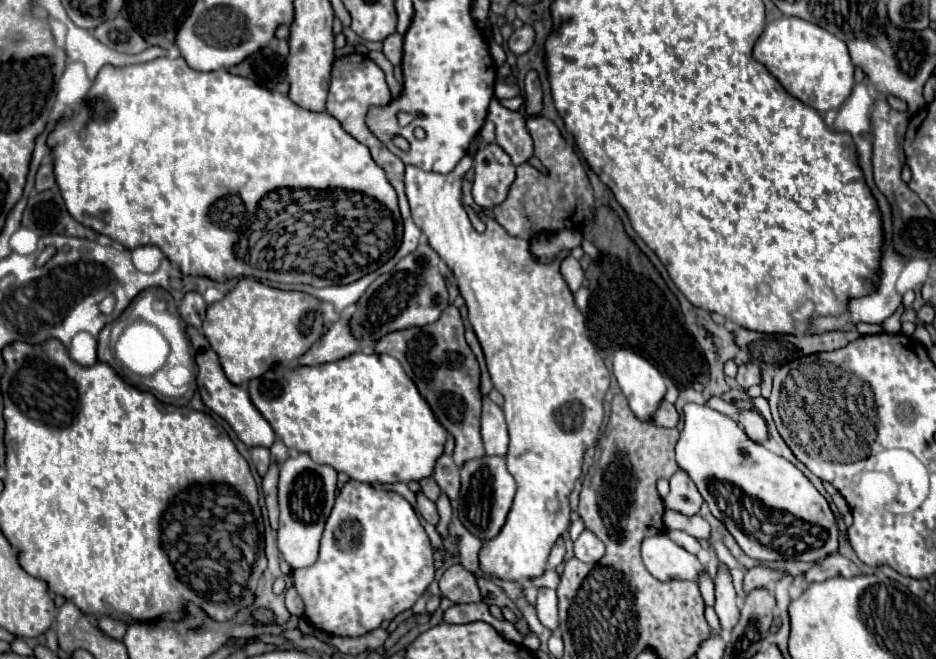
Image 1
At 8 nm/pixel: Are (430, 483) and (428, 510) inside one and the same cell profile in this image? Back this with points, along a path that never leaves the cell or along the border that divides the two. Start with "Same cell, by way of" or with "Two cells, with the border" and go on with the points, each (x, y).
Two cells, with the border (421, 491), (424, 493), (424, 496), (426, 496), (426, 498), (429, 498), (432, 502), (435, 502)

